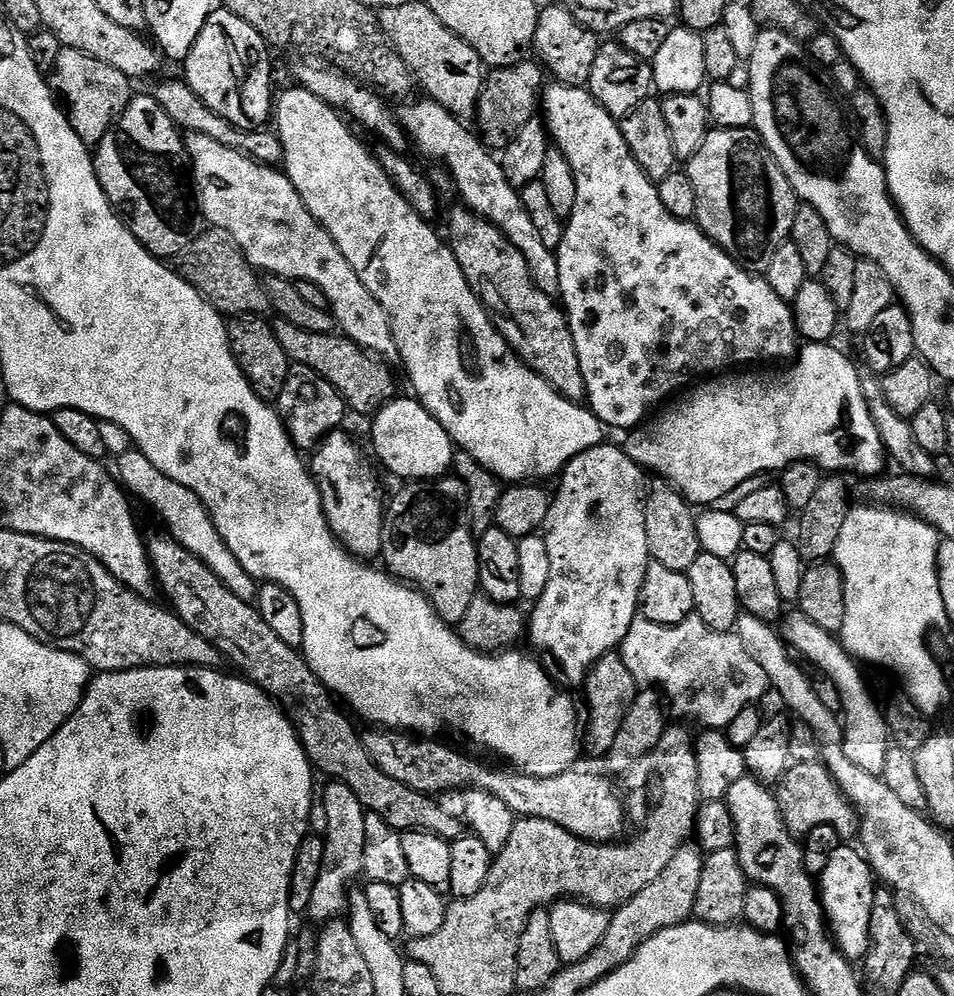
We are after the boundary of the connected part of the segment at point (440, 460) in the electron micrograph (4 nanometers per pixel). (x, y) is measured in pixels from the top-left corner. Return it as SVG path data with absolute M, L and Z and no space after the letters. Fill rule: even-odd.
M393 398L375 413L372 424L372 448L376 456L396 476L401 476L401 481L415 482L418 480L439 480L453 471L452 458L454 445L450 434L425 410L424 405L415 398L400 400Z

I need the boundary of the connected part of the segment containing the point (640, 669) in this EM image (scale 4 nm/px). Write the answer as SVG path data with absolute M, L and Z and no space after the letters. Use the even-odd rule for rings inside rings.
M693 614L687 616L681 624L662 626L649 620L637 618L630 626L624 643L618 649L621 658L626 662L630 674L637 681L645 680L648 684L657 684L672 699L672 704L684 716L696 720L700 716L700 700L716 700L708 708L708 716L717 720L717 725L727 725L743 708L749 707L766 692L766 684L758 671L756 663L746 654L746 648L736 637L735 631L712 632L706 622Z

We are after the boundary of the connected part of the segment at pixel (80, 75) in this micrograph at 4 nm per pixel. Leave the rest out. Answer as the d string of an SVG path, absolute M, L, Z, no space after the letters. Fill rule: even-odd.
M61 47L54 69L55 76L54 92L66 109L70 126L74 134L78 134L78 138L82 138L82 142L89 146L100 143L101 138L124 113L134 95L133 81L126 74L122 74L122 70L106 66L106 62L98 62L98 58L82 54L82 50Z

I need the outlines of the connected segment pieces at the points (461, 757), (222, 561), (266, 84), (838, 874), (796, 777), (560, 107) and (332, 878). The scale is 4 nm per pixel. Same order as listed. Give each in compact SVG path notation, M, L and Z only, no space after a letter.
M379 726L373 727L372 732L363 733L362 743L366 754L394 782L402 782L402 786L410 786L410 790L418 790L424 796L435 797L436 792L457 792L477 788L510 806L510 810L518 818L529 816L530 818L542 818L554 822L554 826L562 826L570 834L574 834L583 840L589 840L592 844L610 844L619 841L626 832L626 813L621 793L612 789L612 784L604 776L595 776L592 772L576 772L569 770L553 776L526 776L519 770L507 770L490 768L480 760L459 752L456 748L450 748L434 738L417 738L415 735L399 730L385 730Z
M138 450L115 457L114 464L116 464L114 472L121 485L137 501L139 501L138 499L145 500L164 519L164 524L168 527L165 528L167 535L177 540L186 550L190 550L190 554L197 556L230 591L238 594L238 598L251 601L255 597L258 591L257 581L253 580L250 574L246 574L246 570L242 570L238 558L234 558L234 554L230 554L226 542L222 542L216 527L212 525L208 512L190 490L186 490L178 482L166 478L166 474L162 474L162 470L158 470L158 466L154 466L154 462L147 460Z
M214 10L210 18L206 18L206 26L202 26L202 34L198 34L198 42L190 50L187 60L183 61L183 79L188 81L189 86L226 122L230 122L236 128L247 132L255 132L263 129L264 124L269 123L274 112L274 92L272 96L272 64L268 61L269 45L265 44L264 36L250 26L250 22L242 22L238 14L223 10Z
M840 847L844 848L836 848L829 854L820 876L818 872L820 903L824 906L824 915L836 945L844 951L848 960L860 962L870 946L870 910L874 908L878 881L867 859L855 847Z
M822 762L793 763L780 783L775 785L778 810L786 826L797 838L805 838L815 828L823 824L833 824L840 831L841 841L852 842L858 836L858 817L856 809L844 798L844 793L836 785L836 780L828 773Z
M549 83L542 92L542 119L548 129L551 143L560 148L562 154L566 154L566 162L570 162L570 170L574 170L574 182L578 182L578 202L574 202L572 215L566 221L564 237L555 251L560 283L558 296L572 331L574 350L578 350L578 366L582 366L582 378L586 378L587 407L605 426L609 429L635 429L649 419L648 411L655 404L662 403L671 392L678 391L683 384L691 385L701 378L735 369L732 368L735 364L756 366L759 365L756 364L759 360L784 360L787 356L792 358L797 355L798 337L791 303L778 298L778 294L770 290L763 275L753 274L747 272L745 268L740 268L705 232L701 232L692 220L674 218L674 214L670 214L666 206L662 206L662 198L658 198L656 185L650 178L646 178L642 166L634 162L634 154L630 154L630 146L626 146L626 138L622 138L617 117L611 116L594 99L587 87L571 88L568 84Z
M328 782L324 788L324 865L310 898L307 919L327 922L345 915L348 907L348 893L353 887L352 879L364 871L366 850L366 813L362 802L350 790L350 786Z

